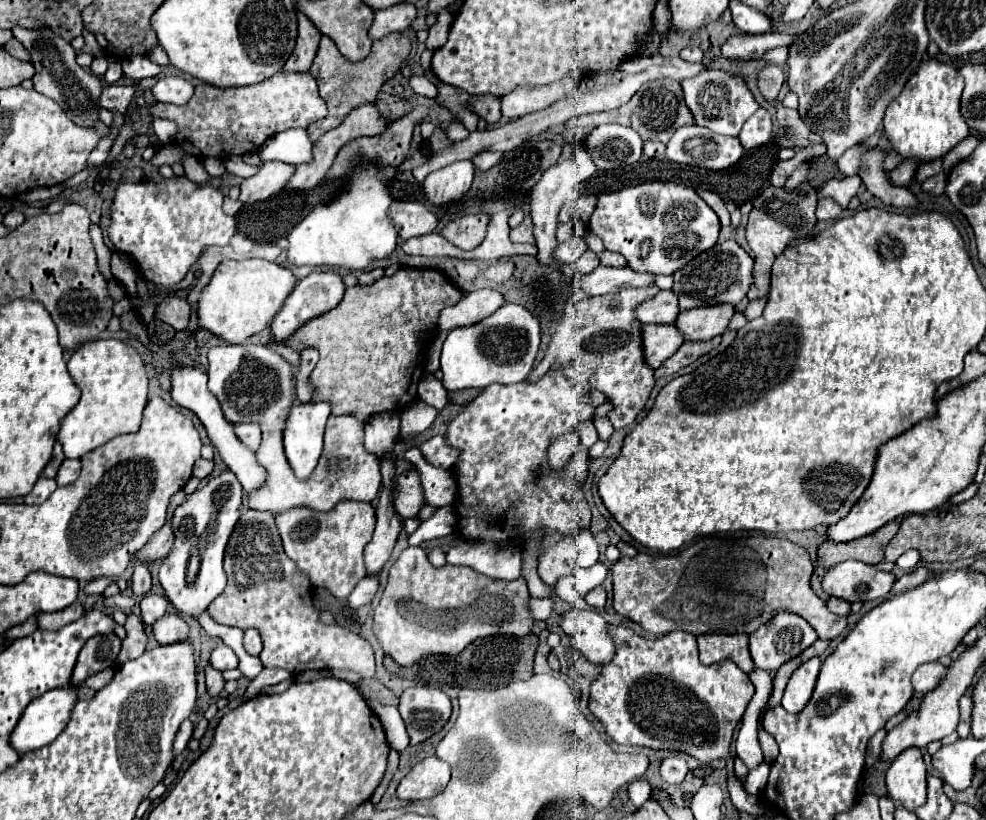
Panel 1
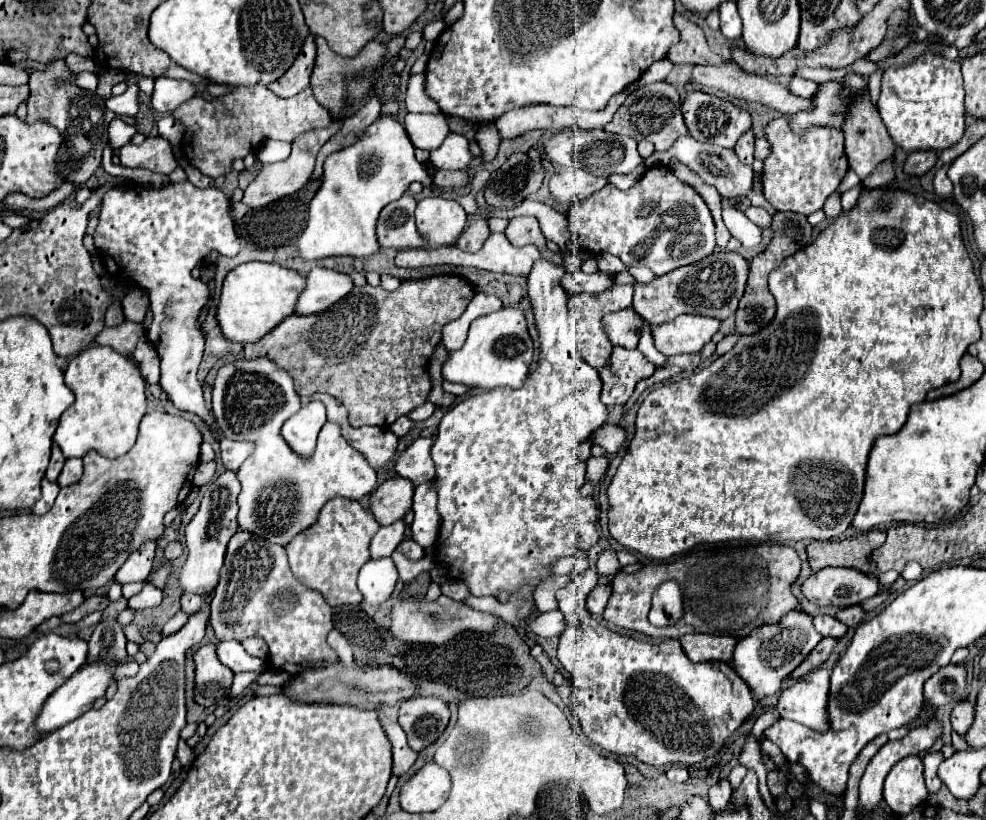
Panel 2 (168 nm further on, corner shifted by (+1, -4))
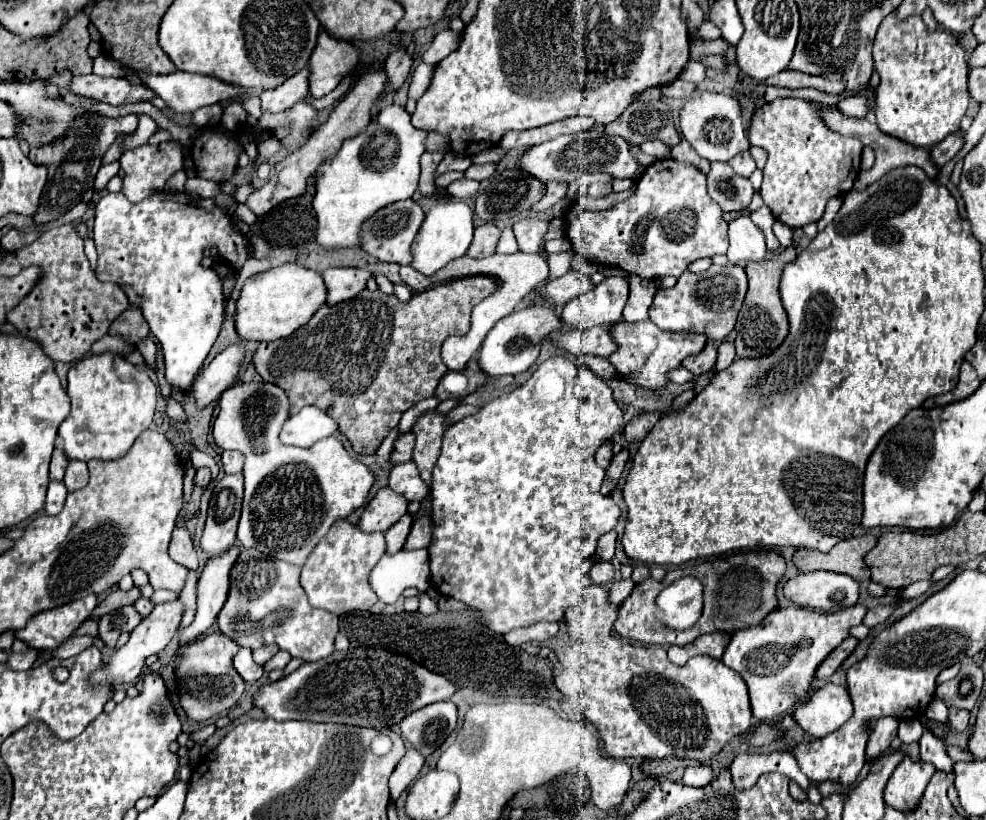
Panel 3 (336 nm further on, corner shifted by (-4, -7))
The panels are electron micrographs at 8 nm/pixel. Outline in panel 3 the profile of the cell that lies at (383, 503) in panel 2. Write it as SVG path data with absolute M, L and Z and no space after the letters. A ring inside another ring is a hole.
M381 488L381 490L367 502L367 506L365 506L363 514L361 514L361 520L359 520L361 524L357 524L357 526L361 526L363 532L387 532L405 512L407 512L407 500L405 500L403 496L399 496L397 492L393 492L391 488Z

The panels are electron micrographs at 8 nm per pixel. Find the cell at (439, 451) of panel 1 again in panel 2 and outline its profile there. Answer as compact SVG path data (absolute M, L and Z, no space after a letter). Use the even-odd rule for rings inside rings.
M418 437L414 443L396 459L394 470L397 475L406 477L414 485L432 479L436 475L434 461L430 457L430 449L434 445L432 437Z

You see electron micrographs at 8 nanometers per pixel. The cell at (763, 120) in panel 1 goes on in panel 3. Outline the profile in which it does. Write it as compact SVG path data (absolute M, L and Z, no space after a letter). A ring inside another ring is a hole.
M749 152L737 154L737 156L731 158L727 164L733 168L733 172L737 172L739 176L745 176L745 178L749 178L749 176L755 172L755 162L753 162L753 158L751 158Z

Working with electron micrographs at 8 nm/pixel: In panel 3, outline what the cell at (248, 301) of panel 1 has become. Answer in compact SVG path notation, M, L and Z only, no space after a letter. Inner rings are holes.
M283 264L279 268L271 268L263 274L251 276L237 300L235 328L243 340L271 342L277 338L291 336L297 328L305 326L311 316L325 304L327 288L321 280L321 274L309 270L301 264Z

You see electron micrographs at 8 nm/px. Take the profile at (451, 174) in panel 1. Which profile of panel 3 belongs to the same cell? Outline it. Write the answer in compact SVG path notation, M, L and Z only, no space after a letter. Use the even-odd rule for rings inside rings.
M445 200L439 202L431 212L425 216L425 222L413 242L413 260L411 266L425 276L433 276L437 270L445 268L451 260L465 256L469 244L473 240L473 212L465 202L459 200Z

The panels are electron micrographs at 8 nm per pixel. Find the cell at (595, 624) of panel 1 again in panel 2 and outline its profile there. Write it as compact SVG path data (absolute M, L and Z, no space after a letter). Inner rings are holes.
M548 611L540 613L530 621L530 631L538 637L560 637L566 629L564 615L560 611Z

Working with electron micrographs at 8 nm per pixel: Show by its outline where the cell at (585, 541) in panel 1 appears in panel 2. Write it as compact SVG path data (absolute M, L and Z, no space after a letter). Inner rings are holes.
M586 569L584 573L576 573L574 579L558 591L558 607L564 613L568 627L560 635L557 658L570 671L570 709L582 721L586 737L604 751L628 755L648 765L680 763L692 767L706 761L708 757L714 757L754 711L754 697L746 681L724 661L692 663L682 651L678 639L638 641L610 631L592 619L586 609L586 597L596 587L596 583L596 571Z

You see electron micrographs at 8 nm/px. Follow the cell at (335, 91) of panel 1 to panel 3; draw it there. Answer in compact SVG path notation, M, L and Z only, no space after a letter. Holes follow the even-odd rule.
M325 30L319 32L317 48L309 58L309 94L321 98L329 94L343 76L357 64L359 52L351 44L329 36Z

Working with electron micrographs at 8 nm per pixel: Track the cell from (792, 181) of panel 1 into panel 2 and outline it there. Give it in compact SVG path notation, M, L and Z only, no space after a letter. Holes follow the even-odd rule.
M776 119L766 127L766 139L772 145L772 153L764 159L764 175L762 175L762 183L764 183L764 197L768 199L768 203L778 209L778 211L796 211L796 213L804 213L810 215L818 209L822 209L824 201L838 189L840 181L844 179L846 171L848 171L848 161L844 155L844 137L842 133L838 133L836 129L810 129L806 133L806 137L796 137L792 133L792 129L788 127L788 119Z

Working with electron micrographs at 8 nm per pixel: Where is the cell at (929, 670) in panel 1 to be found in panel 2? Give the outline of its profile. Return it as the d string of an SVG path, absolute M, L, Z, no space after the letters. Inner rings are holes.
M946 665L924 683L924 699L932 707L942 707L966 695L964 665Z

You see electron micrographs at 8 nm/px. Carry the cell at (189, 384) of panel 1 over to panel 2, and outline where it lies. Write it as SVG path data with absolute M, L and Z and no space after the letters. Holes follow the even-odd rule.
M190 181L170 183L170 185L158 187L158 189L154 189L154 187L136 187L136 189L114 187L102 199L100 219L98 219L98 227L94 233L94 243L102 251L102 259L104 259L106 269L110 271L110 275L118 277L124 273L130 279L134 279L142 289L146 289L150 295L150 309L154 313L154 319L152 319L146 335L160 357L160 369L162 369L160 385L162 385L164 393L174 403L174 407L196 413L198 417L202 417L206 421L206 425L212 431L218 431L218 427L214 423L216 419L214 419L212 411L206 407L204 391L196 377L198 365L202 359L202 351L204 351L204 333L200 331L200 325L196 321L198 321L200 309L208 301L208 287L202 281L194 279L190 275L190 271L210 251L218 251L229 257L234 257L240 251L241 240L236 233L235 222L230 217L230 203L232 201L218 187L198 189Z

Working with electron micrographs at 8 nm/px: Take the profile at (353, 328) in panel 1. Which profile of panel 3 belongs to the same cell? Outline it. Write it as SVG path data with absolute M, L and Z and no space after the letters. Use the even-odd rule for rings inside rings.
M469 276L469 278L461 278L461 280L451 280L451 282L445 282L445 284L437 284L425 292L419 292L419 294L413 294L409 302L399 302L397 296L389 296L389 294L383 294L381 290L377 292L369 292L369 290L363 290L359 296L351 298L351 300L345 300L345 302L339 302L335 306L321 306L317 310L317 314L303 326L299 328L297 332L293 332L291 336L287 338L279 338L279 340L273 340L273 342L261 342L259 344L259 350L253 354L253 366L255 370L259 372L259 376L265 380L265 382L271 382L271 384L277 384L279 388L285 390L285 394L289 396L289 416L297 414L303 406L317 406L321 408L323 412L329 412L329 416L333 416L333 420L337 420L337 430L341 434L347 436L347 440L351 442L353 450L357 454L375 454L375 450L381 446L383 438L399 424L401 416L405 410L409 410L411 406L415 406L419 400L425 400L425 398L431 398L435 394L435 388L437 388L437 382L441 380L441 376L447 372L445 364L441 362L441 344L445 342L445 338L449 336L465 336L469 332L469 316L471 316L471 310L475 304L479 304L481 300L485 300L487 296L491 296L493 292L497 290L497 280L493 280L491 276Z

